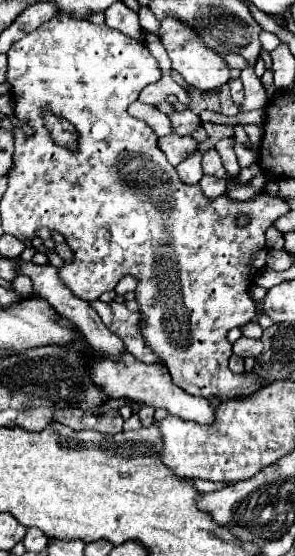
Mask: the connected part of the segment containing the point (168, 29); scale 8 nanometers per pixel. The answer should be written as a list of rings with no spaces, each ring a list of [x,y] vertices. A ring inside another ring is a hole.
[[[165,17],[159,25],[157,37],[161,39],[163,47],[167,49],[171,63],[173,63],[173,69],[177,73],[181,73],[181,77],[187,81],[187,85],[197,87],[201,91],[211,91],[211,89],[219,89],[221,85],[225,85],[229,81],[227,63],[219,57],[219,53],[215,53],[211,47],[205,45],[201,35],[193,27],[185,25],[183,21],[179,21],[175,17]]]

